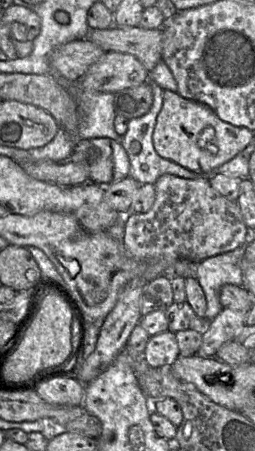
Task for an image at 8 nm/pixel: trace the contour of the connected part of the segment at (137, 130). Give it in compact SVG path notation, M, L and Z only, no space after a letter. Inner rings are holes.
M151 82L153 93L153 103L150 110L141 117L133 118L128 121L128 129L121 139L130 162L129 176L140 184L155 184L157 179L164 175L170 174L184 179L208 178L208 175L201 175L193 172L171 160L165 159L158 155L153 146L153 131L156 124L157 116L163 106L163 89L156 83Z

